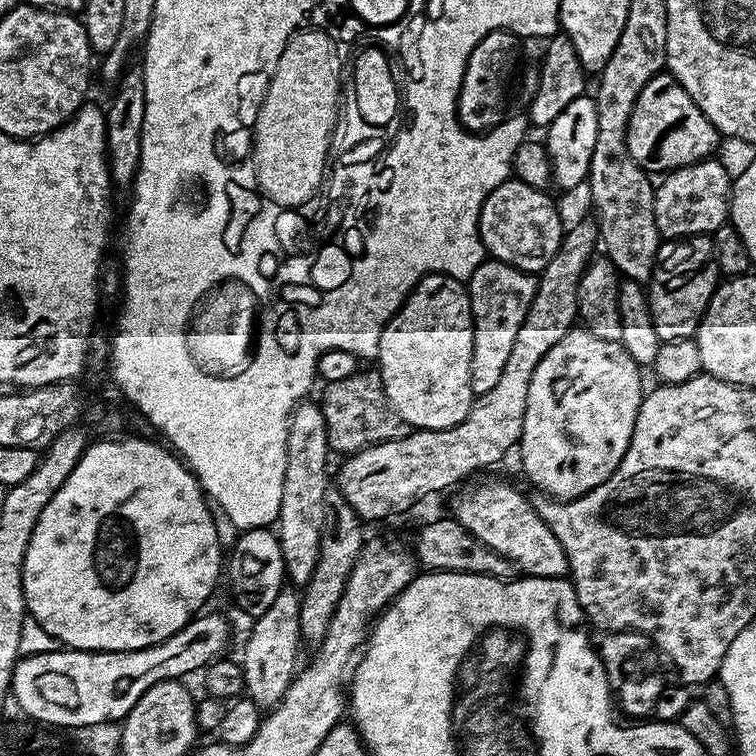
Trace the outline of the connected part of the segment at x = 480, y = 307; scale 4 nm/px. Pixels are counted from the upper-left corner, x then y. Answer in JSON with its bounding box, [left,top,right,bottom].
[466,258,537,397]

